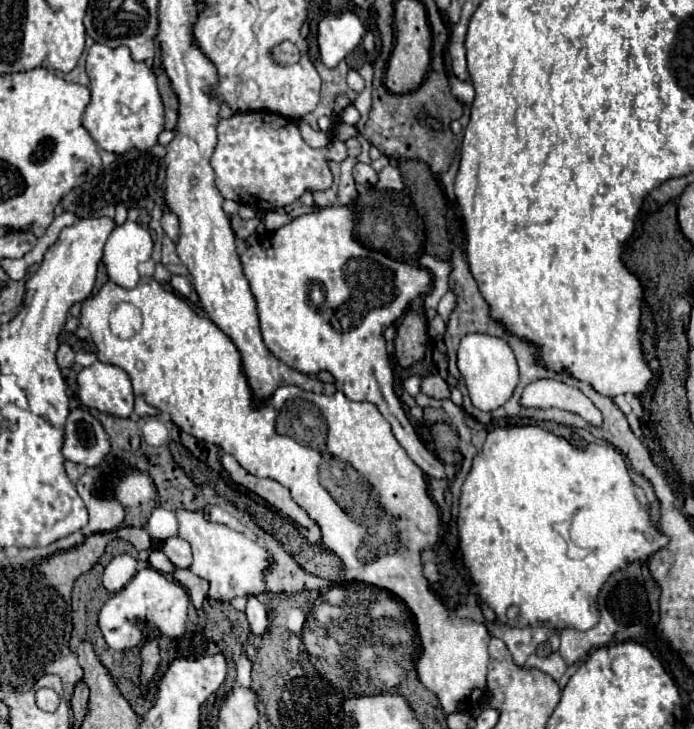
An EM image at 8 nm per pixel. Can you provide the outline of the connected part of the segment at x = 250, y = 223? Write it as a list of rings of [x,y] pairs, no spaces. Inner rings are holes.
[[[234,215],[234,217],[230,217],[230,223],[232,223],[232,229],[234,229],[236,237],[238,237],[238,239],[246,239],[246,237],[250,237],[250,235],[256,231],[260,219],[254,217],[254,219],[248,219],[248,221],[246,221],[246,219],[240,219],[238,215]]]

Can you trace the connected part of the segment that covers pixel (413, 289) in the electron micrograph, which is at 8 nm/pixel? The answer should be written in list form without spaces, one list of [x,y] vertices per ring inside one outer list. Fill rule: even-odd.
[[[352,205],[322,207],[300,215],[292,223],[274,231],[268,239],[252,243],[242,253],[244,277],[250,283],[258,305],[260,329],[266,347],[286,365],[300,373],[330,371],[336,379],[338,391],[352,401],[370,401],[378,405],[380,413],[390,421],[392,433],[406,449],[410,459],[430,477],[444,477],[444,467],[418,439],[408,421],[398,397],[394,395],[394,377],[386,350],[384,330],[408,309],[410,301],[426,295],[432,287],[432,277],[424,267],[414,267],[404,261],[392,261],[386,253],[376,253],[356,241],[352,233]]]

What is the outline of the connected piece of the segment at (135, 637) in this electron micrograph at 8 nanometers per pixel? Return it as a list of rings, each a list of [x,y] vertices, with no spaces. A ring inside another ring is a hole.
[[[146,567],[138,571],[132,577],[132,581],[102,607],[98,623],[110,647],[140,645],[146,639],[146,633],[142,627],[138,627],[138,623],[146,623],[146,627],[158,631],[158,635],[176,641],[186,637],[188,607],[190,607],[190,599],[180,583],[172,581],[170,577],[166,577],[164,573],[152,567]]]

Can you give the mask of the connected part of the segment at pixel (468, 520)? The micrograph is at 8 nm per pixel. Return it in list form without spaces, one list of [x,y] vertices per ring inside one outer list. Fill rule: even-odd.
[[[494,425],[488,431],[488,437],[482,445],[482,449],[476,453],[470,473],[466,475],[466,481],[462,485],[460,495],[460,515],[458,515],[458,547],[460,547],[460,561],[462,567],[470,573],[468,589],[476,595],[478,601],[486,603],[496,617],[508,625],[508,627],[552,627],[552,629],[580,629],[588,631],[596,621],[600,619],[600,613],[596,613],[596,597],[600,593],[600,585],[608,581],[616,569],[626,569],[634,561],[648,561],[648,557],[668,543],[668,537],[660,533],[660,527],[652,523],[650,511],[648,511],[648,499],[640,485],[636,485],[626,469],[626,463],[622,455],[614,447],[588,443],[586,449],[574,447],[568,439],[554,435],[538,425]],[[510,605],[516,605],[520,609],[516,619],[508,619],[506,611]]]

